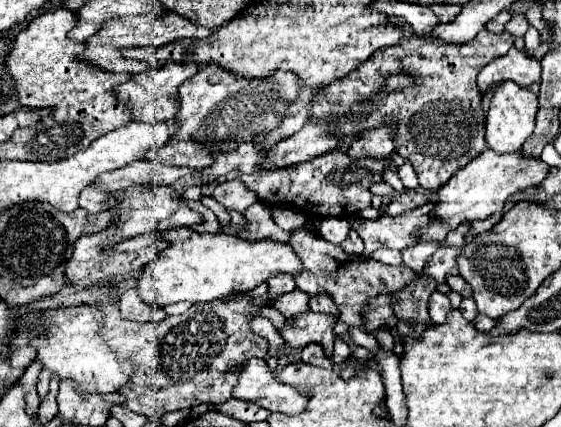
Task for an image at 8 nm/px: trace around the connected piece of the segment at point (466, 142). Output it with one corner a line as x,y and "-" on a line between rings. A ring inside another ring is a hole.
391,17
391,21
403,25
403,41
391,49
375,53
375,57
365,61
359,69
355,69
355,73
331,83
311,107
311,119
331,115
335,109
347,109
347,113
355,113
355,105
359,101
367,101
371,105
371,113
367,121
359,125
359,131
371,129
385,121
395,121
399,125
399,133
395,137
397,153
413,165
423,189
437,191
455,175
455,171
487,149
483,95
477,89
477,71
461,73
461,69
475,65
481,69
487,65
487,61
491,61
491,57
507,53
507,49
513,47
515,37
507,31
495,35
483,29
483,33
479,33
471,45
455,49
455,45
439,45
439,41
419,41
423,35
413,35
405,21
395,17
-
399,65
407,65
407,69
419,77
419,85
403,89
403,93
391,93
391,97
383,97
383,73
395,73

